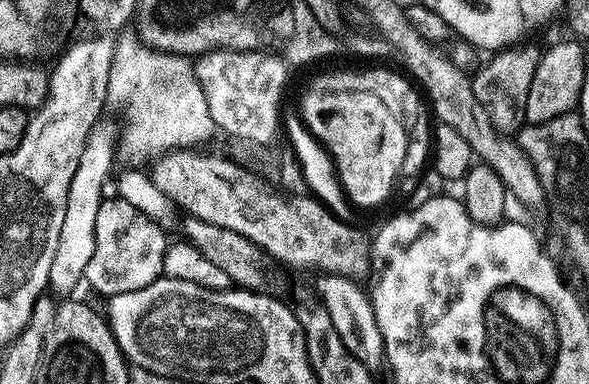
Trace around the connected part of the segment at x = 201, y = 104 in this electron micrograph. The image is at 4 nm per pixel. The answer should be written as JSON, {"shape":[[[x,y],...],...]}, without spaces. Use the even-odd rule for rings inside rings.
{"shape":[[[131,29],[124,30],[117,38],[111,71],[108,72],[106,104],[110,108],[118,107],[126,115],[119,149],[122,154],[124,152],[133,159],[143,159],[149,156],[152,158],[172,149],[198,148],[204,146],[201,144],[217,133],[214,119],[210,115],[210,108],[207,106],[206,93],[198,80],[194,62],[176,53],[163,53],[147,48],[138,39],[136,32]]]}

